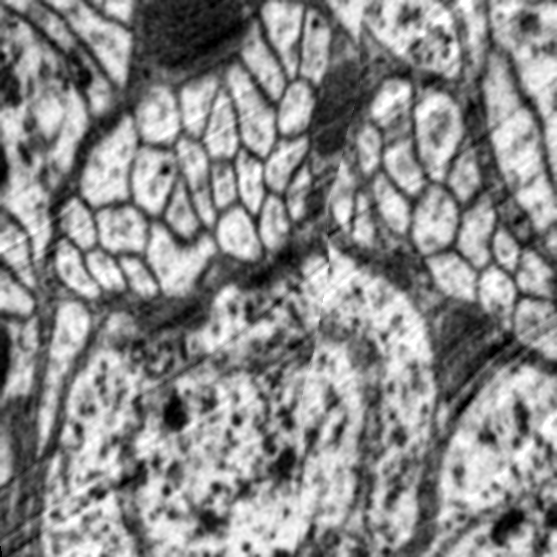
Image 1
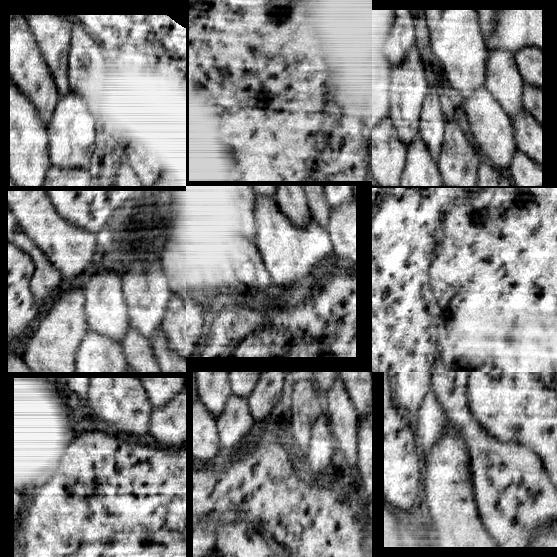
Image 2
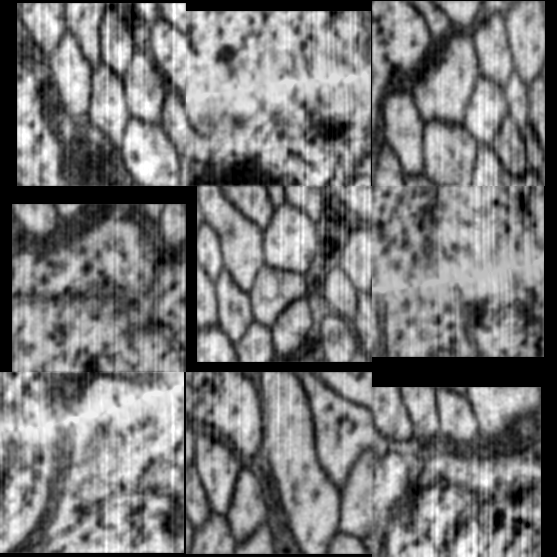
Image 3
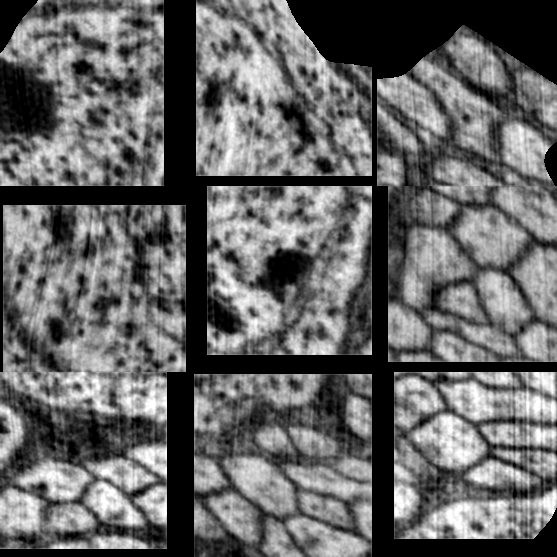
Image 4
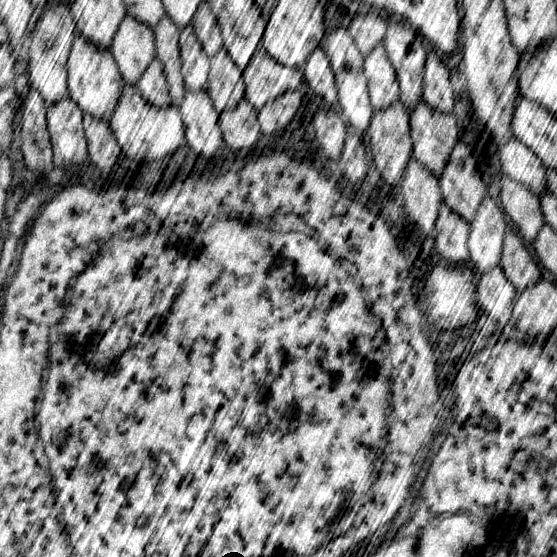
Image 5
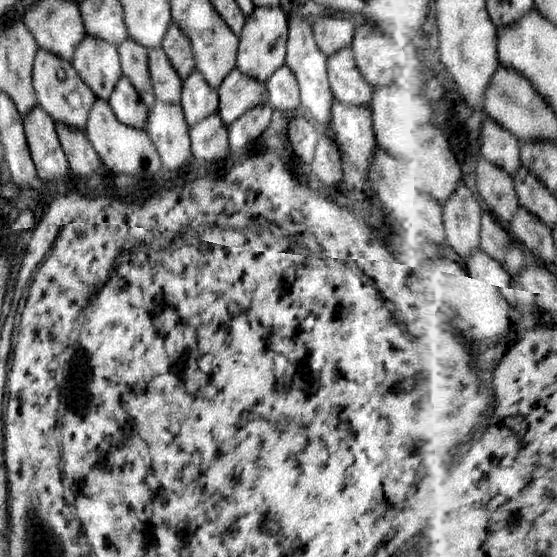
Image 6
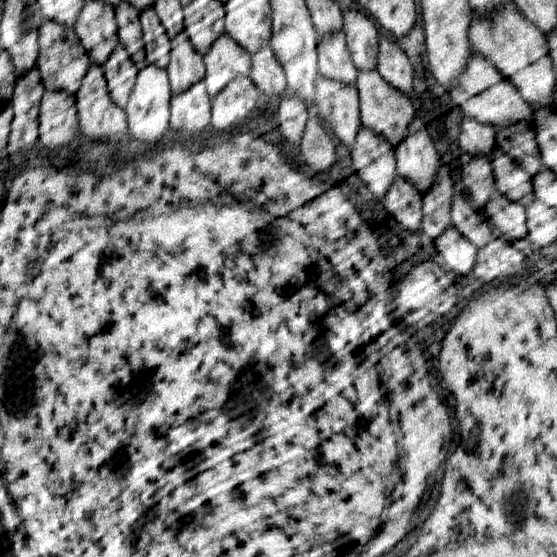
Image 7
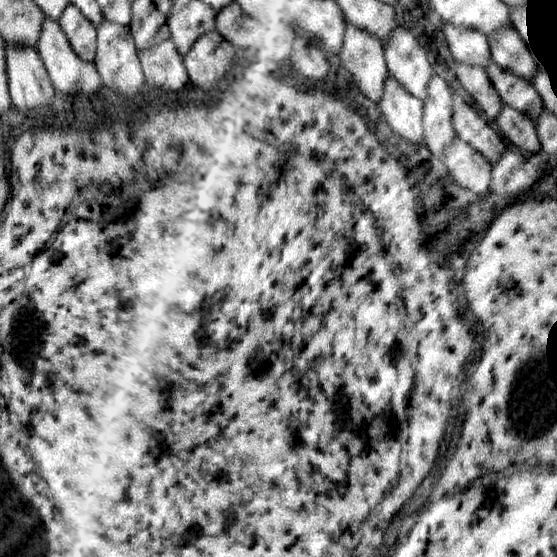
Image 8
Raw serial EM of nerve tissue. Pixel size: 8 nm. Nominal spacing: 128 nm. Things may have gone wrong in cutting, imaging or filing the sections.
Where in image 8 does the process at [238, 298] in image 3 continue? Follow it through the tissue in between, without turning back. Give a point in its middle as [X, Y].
[148, 27]

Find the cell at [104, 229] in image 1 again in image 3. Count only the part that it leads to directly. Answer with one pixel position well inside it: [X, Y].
[450, 152]

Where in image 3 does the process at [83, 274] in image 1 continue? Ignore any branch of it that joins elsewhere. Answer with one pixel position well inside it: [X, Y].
[391, 417]

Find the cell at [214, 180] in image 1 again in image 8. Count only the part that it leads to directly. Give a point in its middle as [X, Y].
[116, 7]

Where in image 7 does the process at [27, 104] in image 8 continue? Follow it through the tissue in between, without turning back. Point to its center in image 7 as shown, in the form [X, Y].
[59, 126]

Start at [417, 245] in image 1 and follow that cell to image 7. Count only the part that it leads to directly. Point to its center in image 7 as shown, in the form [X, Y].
[338, 103]

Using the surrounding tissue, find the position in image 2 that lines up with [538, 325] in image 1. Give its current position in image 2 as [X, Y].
[127, 411]

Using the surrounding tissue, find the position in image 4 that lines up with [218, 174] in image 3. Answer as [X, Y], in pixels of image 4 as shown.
[52, 106]

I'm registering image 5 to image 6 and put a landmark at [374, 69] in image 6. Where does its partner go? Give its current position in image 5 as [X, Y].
[401, 55]

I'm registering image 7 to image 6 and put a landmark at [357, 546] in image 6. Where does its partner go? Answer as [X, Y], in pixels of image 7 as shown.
[312, 550]

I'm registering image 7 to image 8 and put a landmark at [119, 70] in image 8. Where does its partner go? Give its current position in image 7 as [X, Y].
[146, 95]

